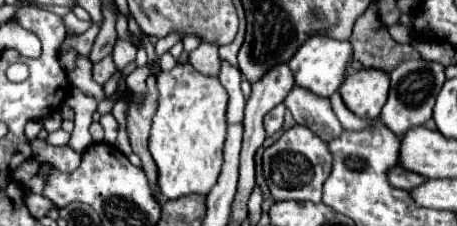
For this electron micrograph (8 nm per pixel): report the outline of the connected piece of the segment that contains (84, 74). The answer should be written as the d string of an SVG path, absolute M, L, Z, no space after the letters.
M78 54L76 68L68 75L68 78L73 87L101 102L104 99L104 92L102 86L92 80L92 66L88 57Z

